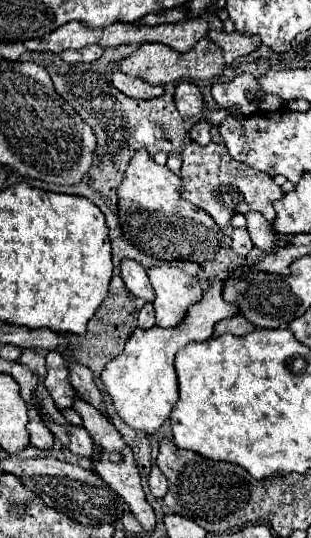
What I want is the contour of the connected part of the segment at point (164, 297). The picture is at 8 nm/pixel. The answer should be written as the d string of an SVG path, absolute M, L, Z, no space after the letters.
M152 266L148 268L148 278L156 292L154 312L158 326L176 326L184 318L188 306L202 298L198 278L182 268Z

